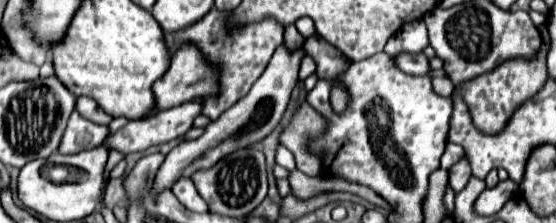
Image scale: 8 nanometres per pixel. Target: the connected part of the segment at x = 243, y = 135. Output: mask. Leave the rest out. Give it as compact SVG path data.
M281 44L267 70L259 76L259 80L253 84L253 88L249 90L247 96L243 96L239 102L235 102L227 112L223 112L217 120L209 122L209 126L205 128L203 136L199 136L197 140L189 140L189 142L181 142L179 146L175 146L165 162L161 164L157 176L153 178L153 186L149 190L151 198L159 196L163 190L169 190L173 188L175 180L179 180L179 176L193 176L195 172L199 170L207 170L211 168L215 162L219 162L221 158L229 156L231 152L237 152L241 148L249 148L251 144L255 142L261 142L263 138L267 138L275 126L281 122L285 110L287 110L287 104L289 104L289 98L291 98L291 92L297 84L297 72L299 72L299 64L301 64L301 58L305 56L305 50L299 48L295 50L293 54L287 52L287 48Z

